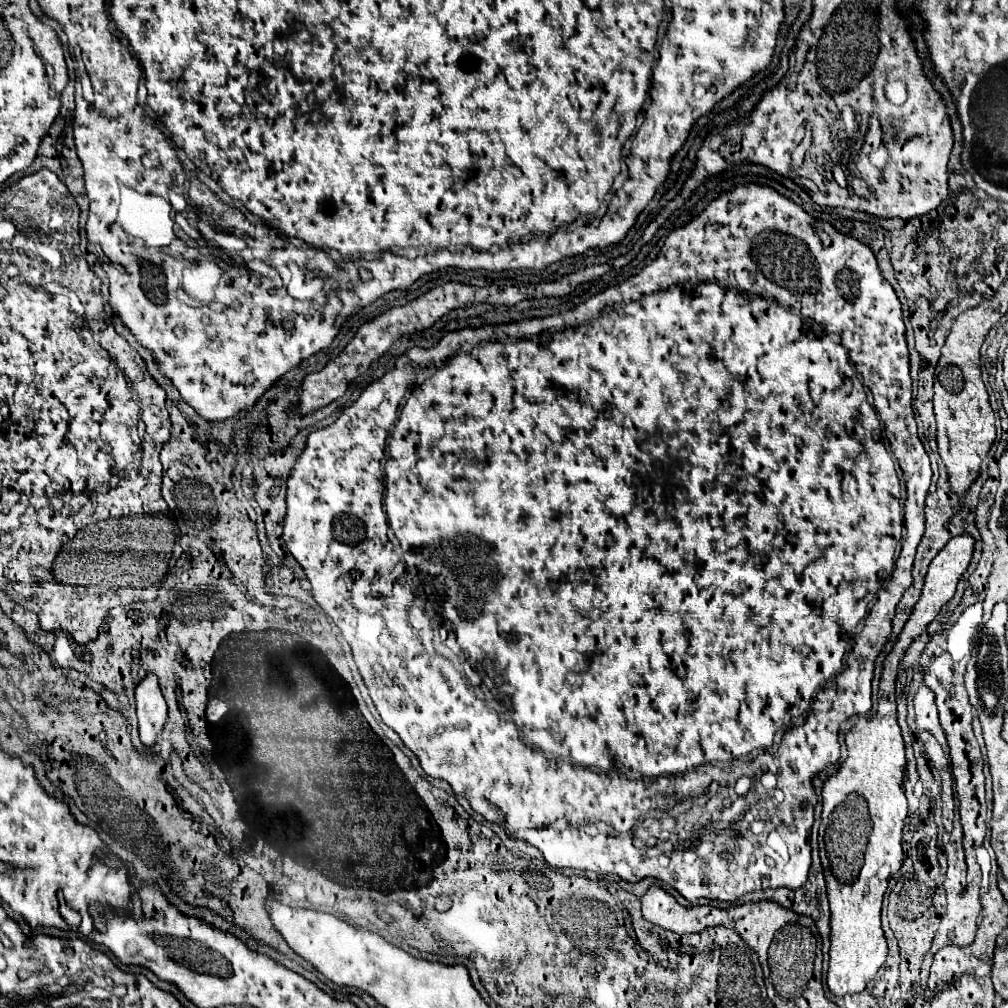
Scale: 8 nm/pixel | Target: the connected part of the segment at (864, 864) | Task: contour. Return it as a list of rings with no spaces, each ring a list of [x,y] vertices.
[[[961,534],[951,538],[931,560],[919,602],[893,642],[883,662],[879,682],[879,706],[875,716],[859,720],[845,736],[847,758],[841,768],[823,784],[823,822],[819,828],[819,856],[827,882],[831,910],[831,960],[827,972],[829,992],[835,996],[863,992],[887,958],[887,940],[881,930],[881,900],[893,872],[901,868],[901,828],[907,818],[907,798],[903,792],[905,744],[895,712],[897,666],[907,646],[925,632],[941,606],[955,594],[961,574],[973,556],[973,538]]]

